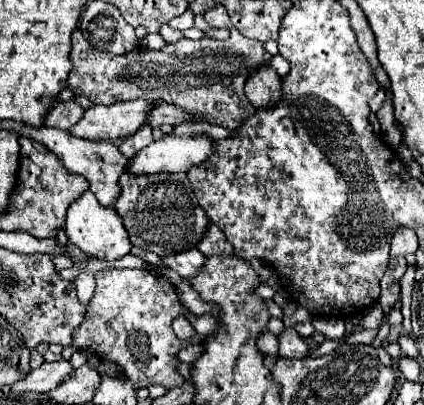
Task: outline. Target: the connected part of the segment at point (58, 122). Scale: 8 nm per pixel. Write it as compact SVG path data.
M73 101L61 103L61 105L49 109L49 113L45 115L43 125L45 125L45 127L55 127L55 129L67 131L71 125L75 125L75 123L83 117L83 111L85 111L85 109L81 109L81 107L75 105Z

